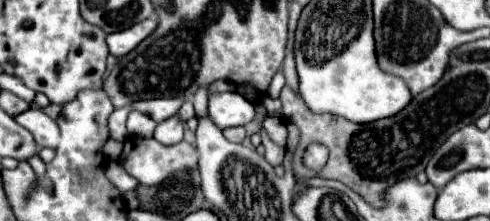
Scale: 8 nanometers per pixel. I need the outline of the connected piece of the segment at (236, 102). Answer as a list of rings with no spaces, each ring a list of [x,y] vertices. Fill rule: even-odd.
[[[238,92],[214,94],[208,98],[208,116],[222,130],[230,126],[244,126],[254,118],[254,104]]]

